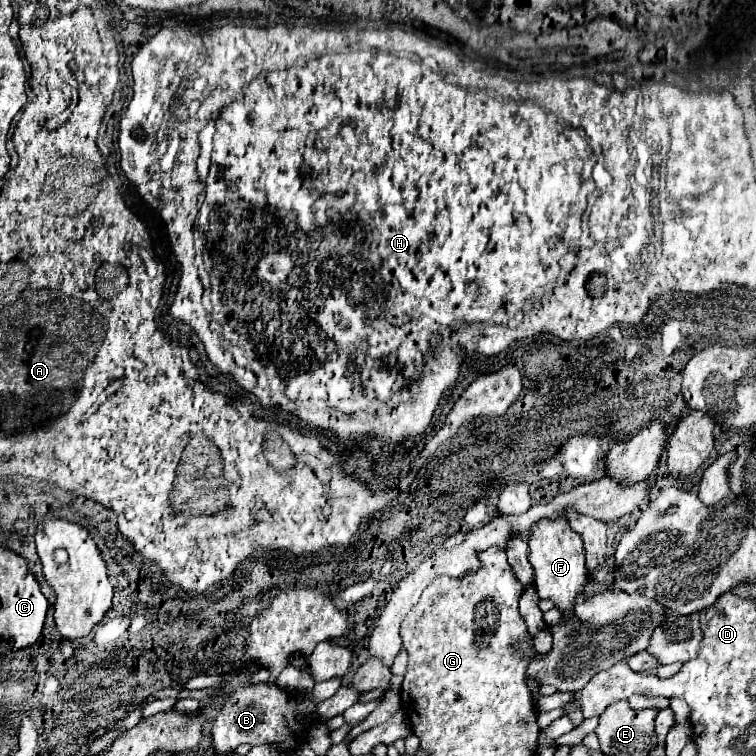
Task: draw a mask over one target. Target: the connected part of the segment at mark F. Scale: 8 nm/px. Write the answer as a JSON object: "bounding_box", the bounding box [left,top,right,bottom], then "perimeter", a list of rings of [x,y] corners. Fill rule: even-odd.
{"bounding_box":[528,514,586,616],"perimeter":[[[564,514],[558,518],[542,518],[532,524],[528,534],[528,558],[534,568],[534,584],[538,596],[554,600],[554,606],[570,616],[570,604],[574,604],[574,600],[580,596],[586,580],[586,566],[582,538],[570,528],[570,522]]]}

